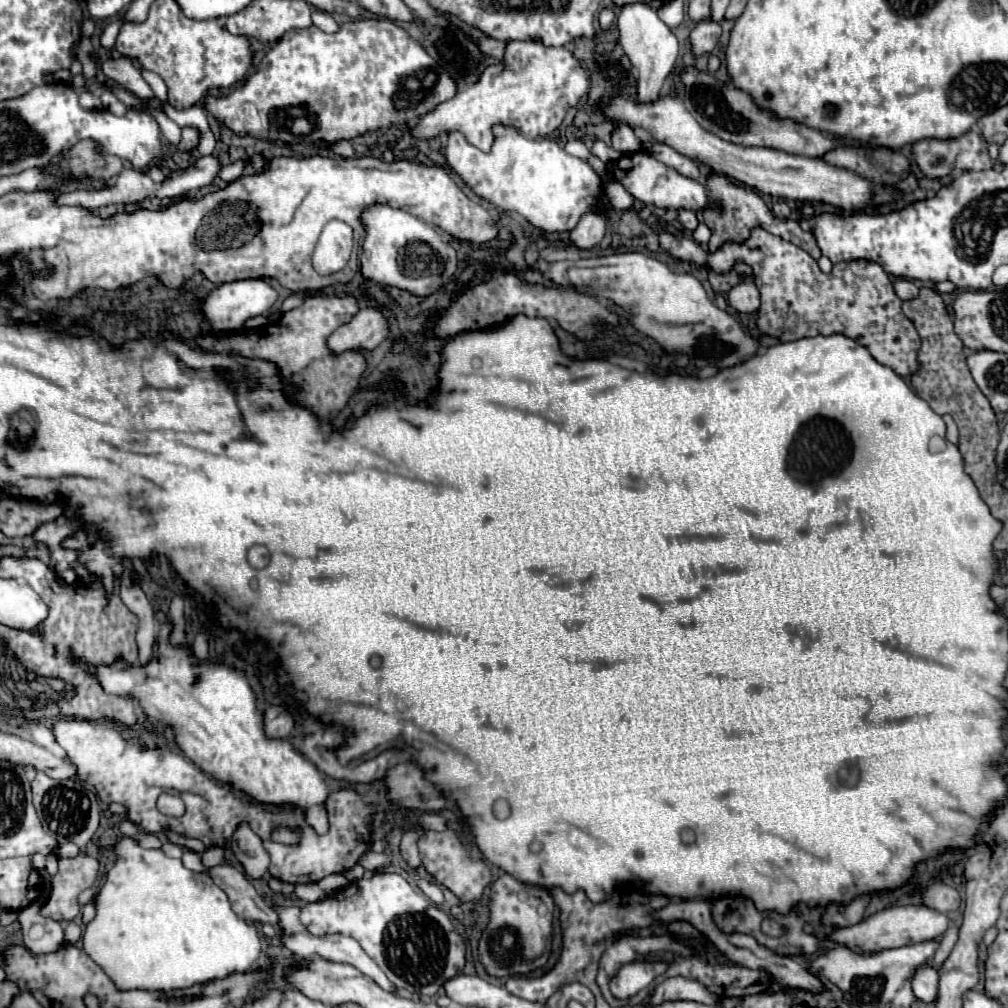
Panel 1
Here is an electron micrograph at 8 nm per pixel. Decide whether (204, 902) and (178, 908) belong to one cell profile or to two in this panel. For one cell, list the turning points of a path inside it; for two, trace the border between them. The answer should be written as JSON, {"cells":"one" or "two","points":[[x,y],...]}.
{"cells":"one","points":[[191,911]]}

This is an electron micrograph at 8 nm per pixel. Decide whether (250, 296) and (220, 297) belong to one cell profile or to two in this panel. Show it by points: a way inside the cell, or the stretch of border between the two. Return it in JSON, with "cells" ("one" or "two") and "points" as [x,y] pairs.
{"cells":"one","points":[[240,297]]}

